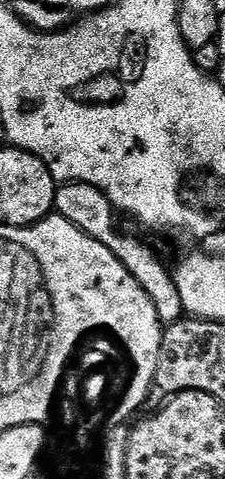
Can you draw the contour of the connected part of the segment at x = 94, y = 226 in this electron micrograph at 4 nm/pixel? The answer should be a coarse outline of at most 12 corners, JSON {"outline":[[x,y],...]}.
{"outline":[[55,189],[59,217],[128,268],[170,325],[183,315],[171,269],[146,243],[116,230],[106,194]]}

